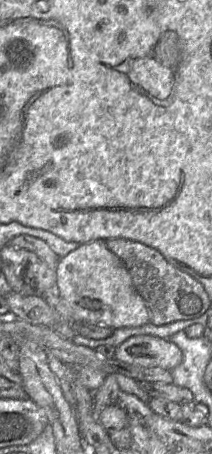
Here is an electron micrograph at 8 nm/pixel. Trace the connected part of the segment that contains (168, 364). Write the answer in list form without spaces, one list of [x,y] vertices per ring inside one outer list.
[[[152,335],[131,336],[116,347],[114,357],[128,364],[160,367],[168,371],[183,360],[177,345]]]

